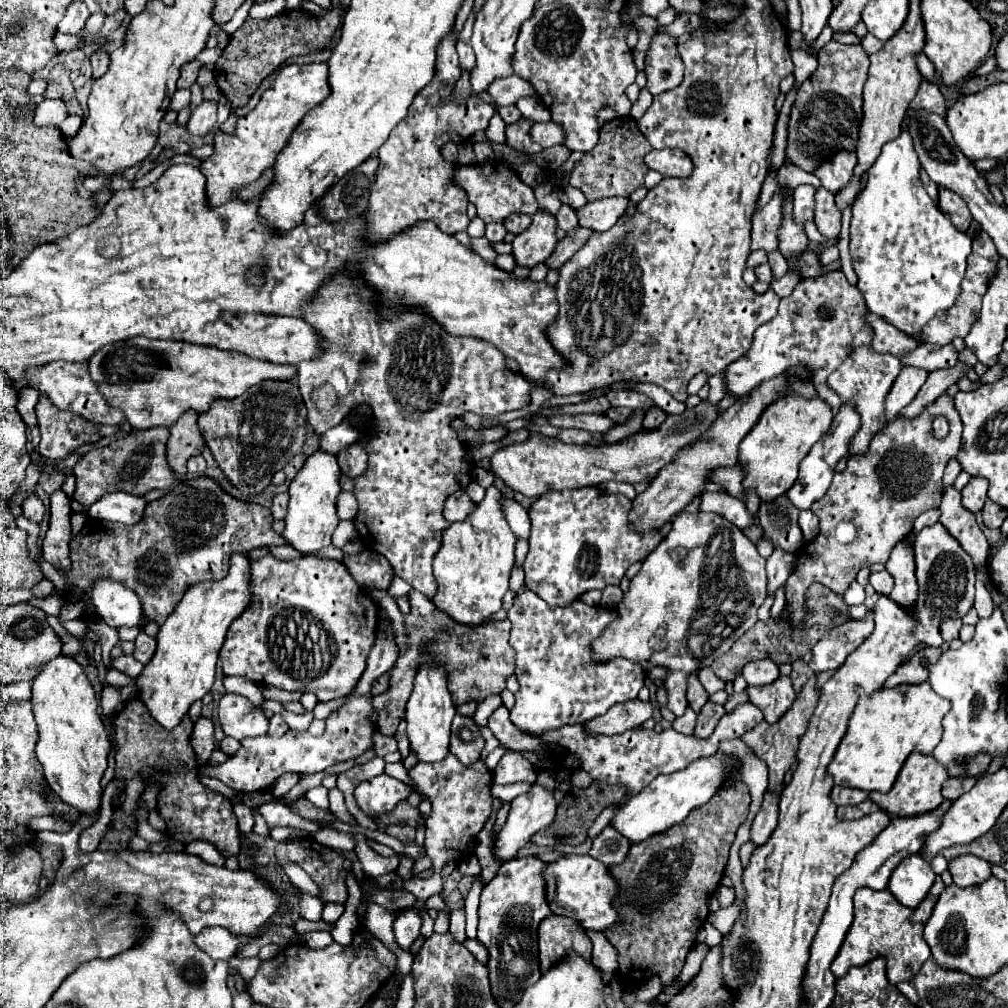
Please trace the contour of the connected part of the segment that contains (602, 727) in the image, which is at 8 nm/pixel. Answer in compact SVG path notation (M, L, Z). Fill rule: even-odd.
M638 699L626 701L622 705L614 705L602 717L594 717L594 721L584 723L586 733L590 735L614 735L624 733L628 729L640 727L654 713L652 703L642 703Z

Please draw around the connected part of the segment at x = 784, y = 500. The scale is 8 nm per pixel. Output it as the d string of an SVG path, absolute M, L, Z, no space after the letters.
M780 495L772 503L762 503L758 511L758 519L766 537L774 543L774 547L780 547L788 553L796 553L804 545L802 531L798 527L798 515L800 511L786 495Z

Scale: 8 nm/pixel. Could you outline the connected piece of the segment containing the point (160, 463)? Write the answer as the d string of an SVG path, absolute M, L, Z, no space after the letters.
M152 427L144 431L132 431L128 437L114 441L108 447L94 447L82 455L74 467L76 493L74 499L86 509L94 505L102 495L124 491L130 495L146 495L152 489L166 489L174 485L174 473L170 473L166 461L166 441L170 431L166 427Z

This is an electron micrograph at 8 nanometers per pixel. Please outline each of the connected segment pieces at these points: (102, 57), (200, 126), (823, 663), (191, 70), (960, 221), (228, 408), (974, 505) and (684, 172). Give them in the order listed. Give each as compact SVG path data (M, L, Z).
M96 51L96 53L90 57L90 63L92 63L92 79L100 79L100 77L108 71L110 57L108 57L108 53Z
M202 101L190 115L186 127L192 135L208 135L216 127L216 101Z
M870 611L864 621L846 621L844 625L830 629L830 633L820 639L812 649L810 667L814 673L838 669L846 657L860 645L874 629L874 613Z
M198 59L182 65L180 69L180 79L178 79L178 87L180 89L188 89L196 79L198 79L198 71L202 69L202 63Z
M940 187L938 189L938 207L960 231L966 231L970 227L972 215L970 215L966 203L954 191Z
M272 383L272 389L248 389L242 397L232 401L212 401L210 411L202 413L198 419L206 447L212 451L218 467L226 479L240 489L244 495L260 495L272 481L272 475L284 469L294 455L302 451L306 439L306 407L298 393L296 383Z
M974 477L968 481L968 485L962 489L962 505L970 509L970 513L978 513L984 507L988 491L988 481Z
M652 149L644 163L664 177L688 177L692 173L692 161L680 149Z

